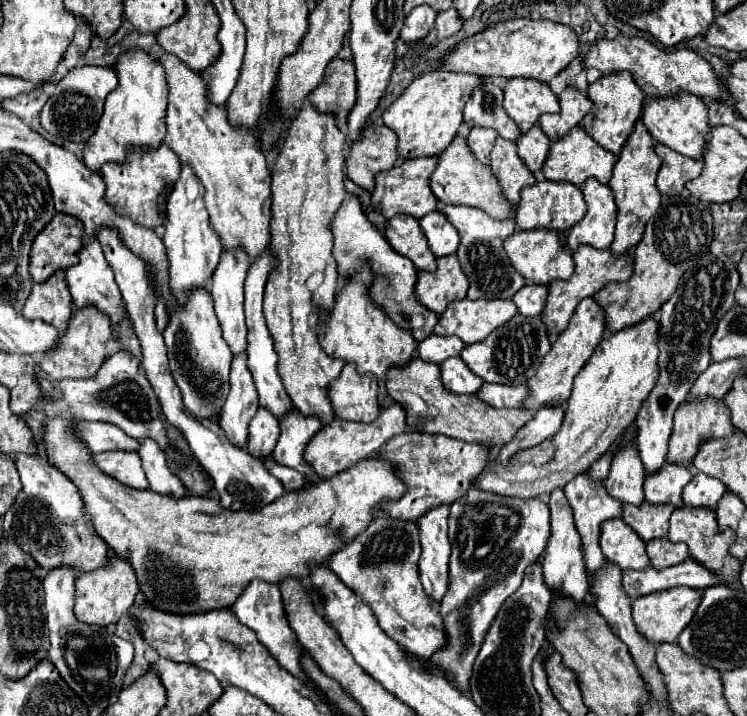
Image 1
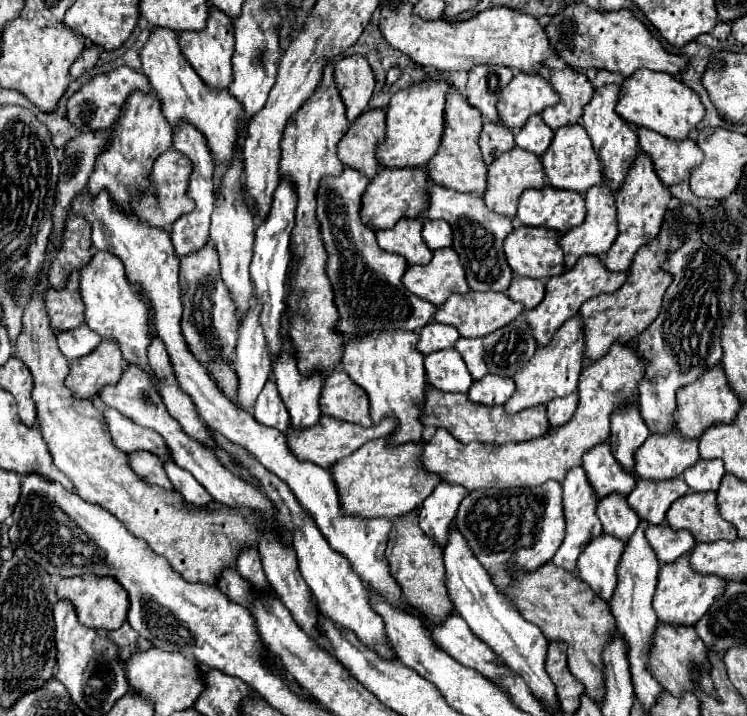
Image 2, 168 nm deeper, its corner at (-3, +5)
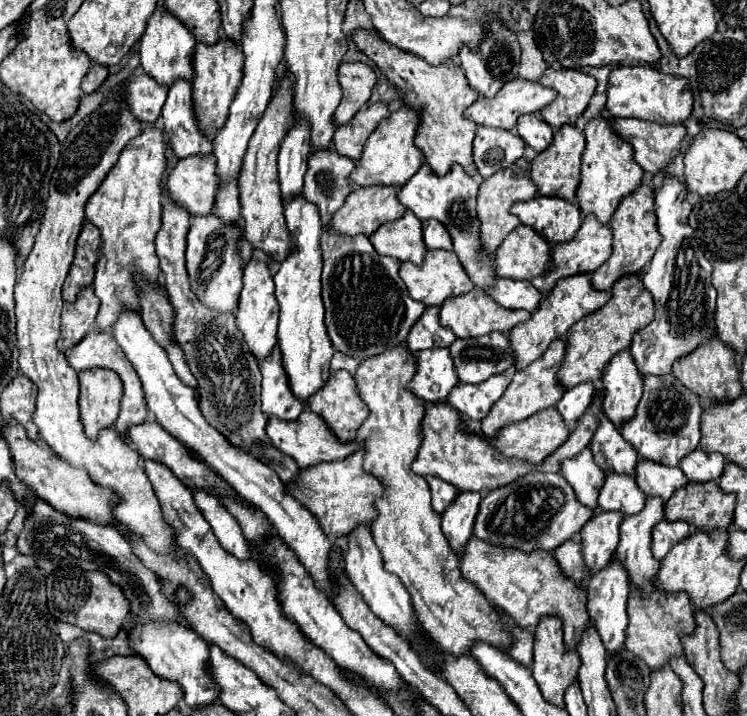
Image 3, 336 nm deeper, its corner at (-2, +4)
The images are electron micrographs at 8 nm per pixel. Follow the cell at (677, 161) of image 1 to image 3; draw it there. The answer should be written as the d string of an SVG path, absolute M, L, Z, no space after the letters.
M609 118L609 126L621 140L633 146L637 164L649 174L659 172L677 156L687 132L683 124L657 124L635 118Z

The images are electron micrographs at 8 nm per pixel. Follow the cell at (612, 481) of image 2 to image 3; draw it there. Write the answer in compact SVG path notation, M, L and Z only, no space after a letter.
M603 412L599 414L599 426L593 434L591 450L601 470L635 474L637 464L635 448L621 436L619 428L615 428L615 424L611 424L611 420Z

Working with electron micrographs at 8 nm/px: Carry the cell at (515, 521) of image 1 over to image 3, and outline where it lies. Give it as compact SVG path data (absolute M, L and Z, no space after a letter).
M529 472L507 486L495 488L481 500L473 534L497 546L551 552L563 540L577 536L591 514L593 510L577 500L571 484L561 474Z

